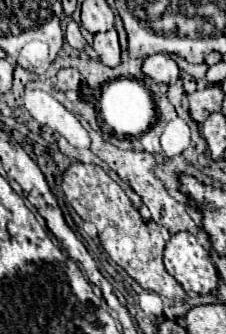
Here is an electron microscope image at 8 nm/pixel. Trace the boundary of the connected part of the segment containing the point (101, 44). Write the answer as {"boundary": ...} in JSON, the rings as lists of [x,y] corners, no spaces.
{"boundary":[[[108,30],[102,34],[94,36],[92,48],[100,54],[100,62],[114,68],[120,64],[120,44],[118,44],[118,34],[116,30]]]}

